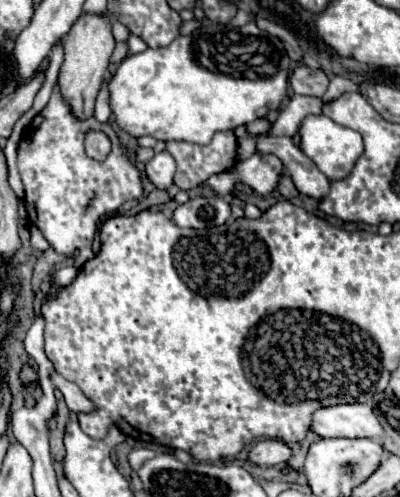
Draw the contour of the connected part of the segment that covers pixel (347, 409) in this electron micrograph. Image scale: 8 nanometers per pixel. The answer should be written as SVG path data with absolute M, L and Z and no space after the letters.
M336 404L312 414L312 432L320 438L382 438L382 426L370 404Z

